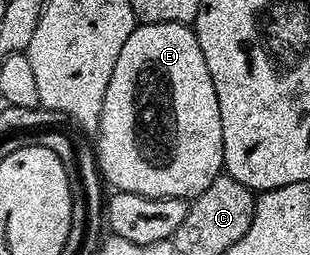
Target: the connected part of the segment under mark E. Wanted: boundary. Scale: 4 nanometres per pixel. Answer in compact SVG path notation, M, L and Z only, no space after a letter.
M142 23L135 26L134 32L124 41L124 49L120 49L120 57L116 57L116 69L112 69L112 81L108 81L108 89L104 93L104 109L100 113L100 125L97 129L96 154L97 167L101 178L114 186L115 192L127 191L153 199L195 199L218 175L223 174L222 158L224 157L224 129L220 129L220 101L216 101L216 89L212 85L212 73L208 73L208 65L204 61L204 53L200 53L198 38L185 23Z

